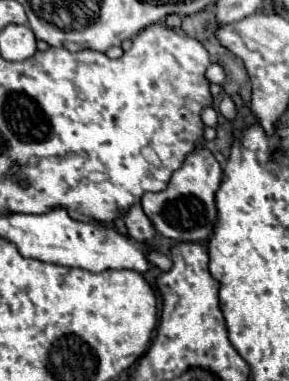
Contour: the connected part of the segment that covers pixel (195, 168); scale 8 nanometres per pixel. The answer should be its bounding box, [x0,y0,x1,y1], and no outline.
[141,148,221,242]

